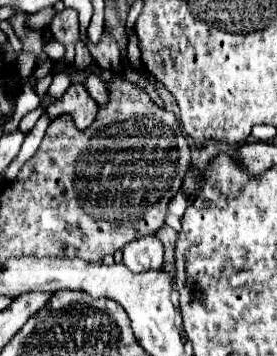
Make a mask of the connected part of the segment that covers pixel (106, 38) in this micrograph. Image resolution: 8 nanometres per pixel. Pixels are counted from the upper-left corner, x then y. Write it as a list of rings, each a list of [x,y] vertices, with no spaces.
[[[107,27],[103,29],[101,41],[97,45],[93,45],[87,39],[87,49],[89,49],[91,57],[99,63],[99,67],[103,67],[103,69],[113,67],[117,73],[121,73],[121,65],[119,65],[121,63],[121,51],[119,51],[119,45],[113,39],[113,35],[107,31]]]

